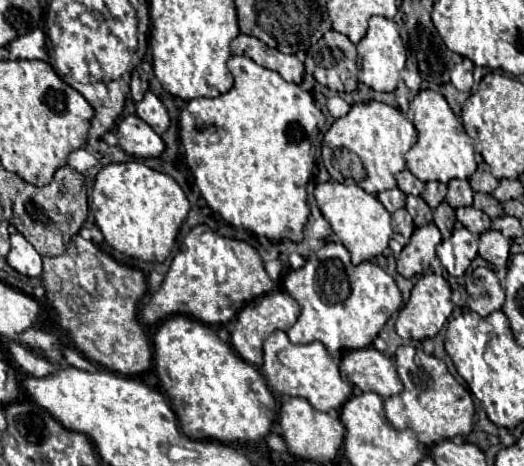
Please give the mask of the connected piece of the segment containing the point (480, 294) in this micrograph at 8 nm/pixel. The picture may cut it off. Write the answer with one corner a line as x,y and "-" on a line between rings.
477,267
469,277
466,277
465,289
469,295
467,306
471,311
479,313
481,317
487,317
493,311
499,311
503,307
503,303
505,303
505,291
503,291
497,275
489,267

